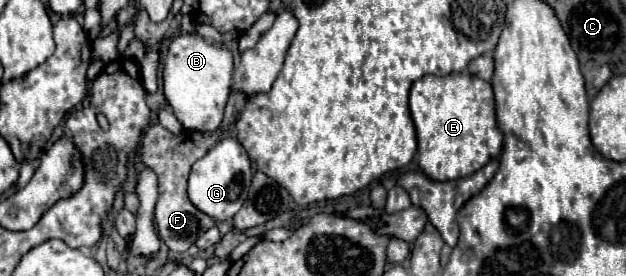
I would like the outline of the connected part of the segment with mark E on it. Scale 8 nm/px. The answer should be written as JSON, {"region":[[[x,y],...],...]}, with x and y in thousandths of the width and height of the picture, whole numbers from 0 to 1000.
{"region":[[[749,261],[717,275],[676,275],[660,297],[653,399],[666,478],[669,601],[685,652],[730,652],[768,616],[781,580],[800,565],[804,478],[791,428],[791,355],[781,297]]]}

